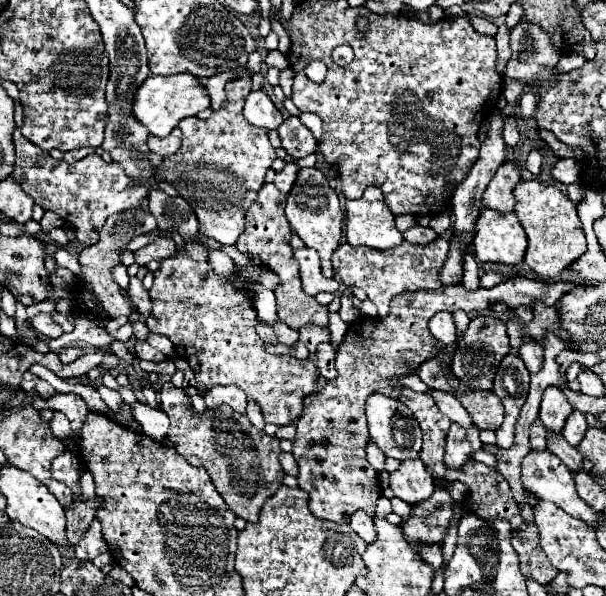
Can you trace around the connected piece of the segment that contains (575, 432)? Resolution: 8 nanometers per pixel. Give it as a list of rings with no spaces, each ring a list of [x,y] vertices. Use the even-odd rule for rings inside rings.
[[[573,411],[563,427],[563,437],[565,441],[569,441],[569,445],[579,445],[581,439],[585,437],[587,433],[587,423],[585,423],[585,415],[579,413],[579,411]]]

